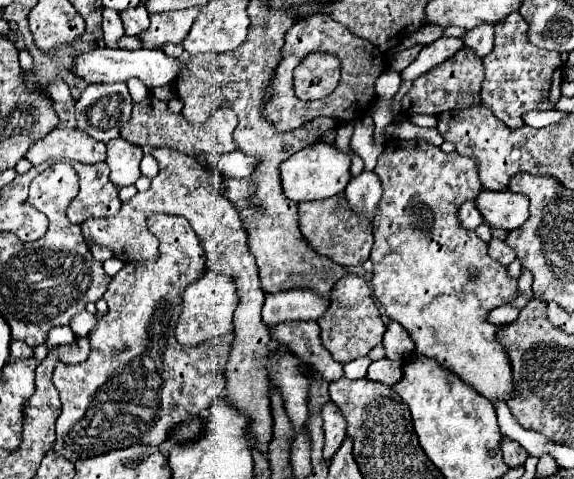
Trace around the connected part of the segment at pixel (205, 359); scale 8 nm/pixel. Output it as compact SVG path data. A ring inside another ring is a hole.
M153 214L147 220L147 228L159 240L159 258L153 262L125 264L121 272L111 278L109 288L103 294L105 302L109 304L109 312L89 332L89 358L77 366L57 366L53 374L53 384L63 402L63 412L57 418L55 448L57 454L73 462L133 444L161 446L177 424L209 408L209 404L213 404L213 400L225 388L225 362L229 358L235 334L217 336L195 348L181 348L173 336L181 306L181 292L203 276L205 250L201 248L193 228L189 228L189 222L181 216ZM121 338L133 338L133 350L125 350L123 354L115 356L111 350L113 346L121 344Z

